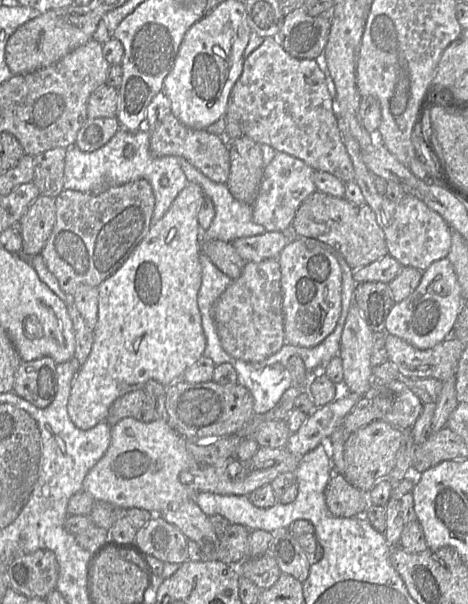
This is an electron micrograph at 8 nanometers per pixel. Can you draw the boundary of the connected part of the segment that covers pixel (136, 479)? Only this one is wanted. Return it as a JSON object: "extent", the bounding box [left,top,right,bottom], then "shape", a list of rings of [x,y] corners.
{"extent":[82,417,199,514],"shape":[[[126,417],[111,426],[109,447],[86,474],[82,490],[96,501],[159,514],[172,504],[194,500],[196,493],[181,482],[181,474],[199,466],[187,449],[186,440],[168,425],[166,418],[141,422]]]}

